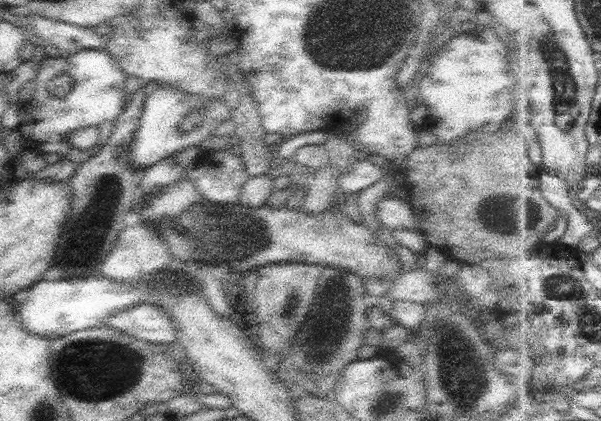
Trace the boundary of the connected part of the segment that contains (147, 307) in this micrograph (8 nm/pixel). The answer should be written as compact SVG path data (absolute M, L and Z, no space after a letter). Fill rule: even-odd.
M140 303L102 320L99 325L113 327L136 339L150 343L176 345L176 328L170 314L155 303Z

